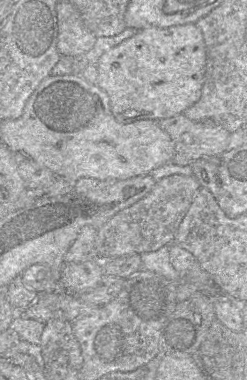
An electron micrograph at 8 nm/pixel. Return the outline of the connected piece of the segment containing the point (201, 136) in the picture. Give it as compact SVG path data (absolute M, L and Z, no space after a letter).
M183 114L158 121L174 142L172 163L191 166L201 159L227 151L230 132L211 121L192 121Z

